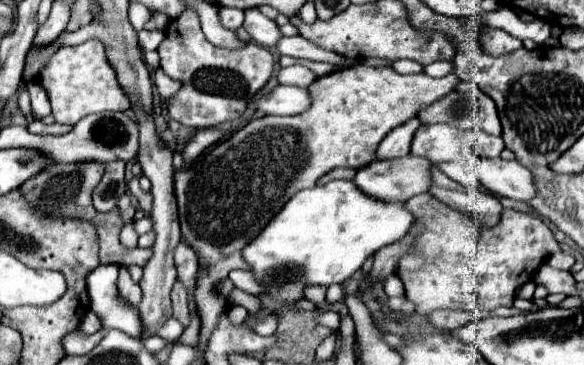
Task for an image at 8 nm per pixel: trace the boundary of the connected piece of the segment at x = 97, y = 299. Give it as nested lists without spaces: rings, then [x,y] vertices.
[[[99,264],[87,276],[87,292],[91,298],[91,310],[99,316],[105,330],[117,328],[133,338],[141,336],[141,320],[137,308],[117,302],[117,272],[119,266]]]

